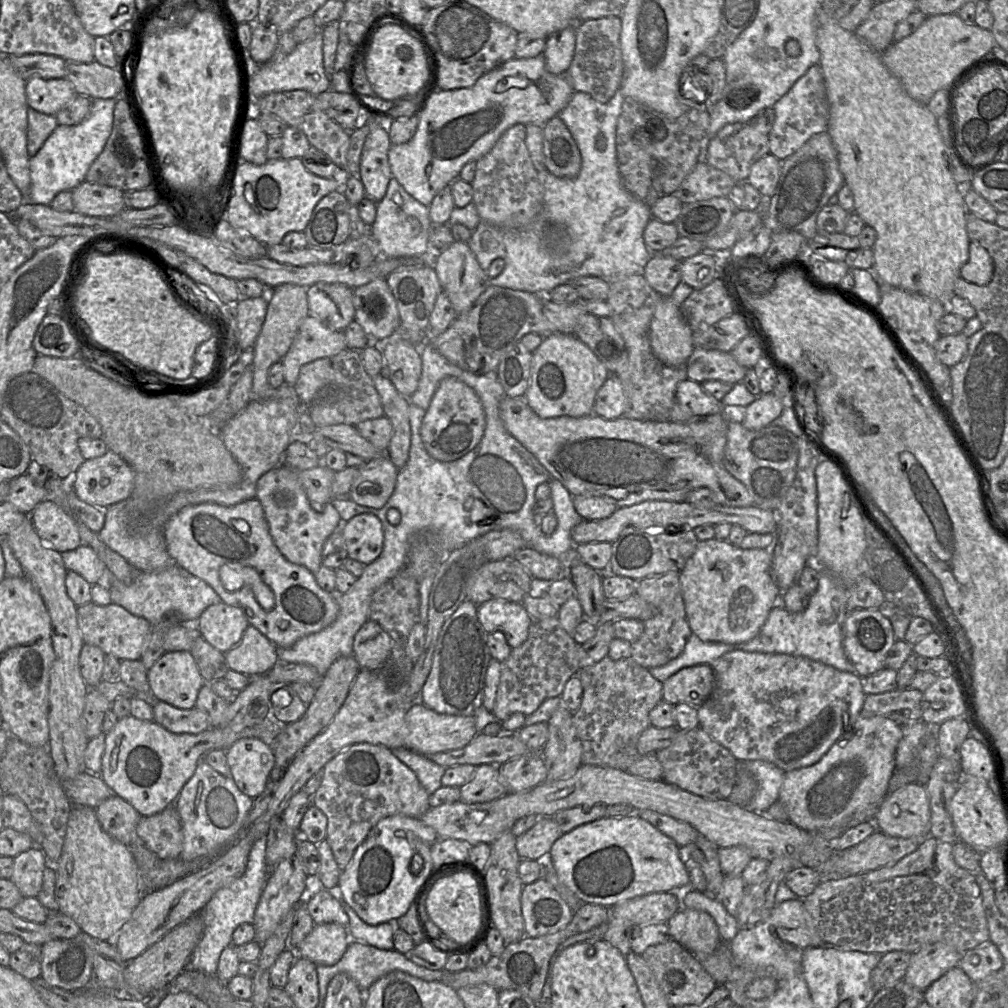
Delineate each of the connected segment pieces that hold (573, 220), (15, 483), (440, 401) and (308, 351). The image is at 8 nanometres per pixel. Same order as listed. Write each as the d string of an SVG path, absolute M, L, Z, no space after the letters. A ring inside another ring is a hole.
M620 88L614 94L614 96L606 103L600 103L594 100L589 94L584 92L574 92L571 100L567 104L567 106L558 113L558 117L563 120L565 125L568 127L569 131L571 132L574 140L576 141L580 154L581 154L581 169L579 174L575 178L559 178L551 174L548 170L539 171L539 180L543 186L543 203L540 212L537 216L533 219L533 221L525 226L522 229L503 229L497 226L494 226L486 221L480 219L478 215L478 211L476 208L475 203L471 201L468 205L464 207L454 207L451 212L450 219L448 221L448 225L453 224L462 224L465 225L467 228L472 230L472 235L470 240L467 242L470 249L474 253L480 267L487 271L490 267L493 260L496 258L502 258L505 261L505 267L503 271L496 277L488 279L488 285L491 286L499 286L502 288L509 288L513 290L520 290L525 291L533 294L538 294L542 296L546 296L550 293L554 288L557 286L567 284L571 280L583 277L583 276L596 276L601 277L607 280L614 280L615 278L626 277L633 274L643 274L644 267L646 266L648 260L650 259L651 255L653 254L644 242L644 230L650 219L652 218L651 207L645 204L643 201L632 195L623 185L621 176L618 169L617 163L617 152L616 152L616 125L618 121L618 117L622 111L622 105L625 101L625 97L623 96ZM549 222L556 222L560 225L563 225L571 238L571 245L569 250L565 254L552 254L548 252L544 247L544 242L541 242L541 233L545 226Z
M27 473L10 480L8 483L9 493L6 501L24 514L30 515L37 504L47 499L45 487L37 485Z
M455 377L441 380L421 424L420 435L428 454L441 462L460 459L481 441L486 426L485 412L475 391Z
M309 314L302 321L289 350L280 361L284 367L285 384L294 386L305 364L335 356L345 349L347 345L343 331L332 330Z

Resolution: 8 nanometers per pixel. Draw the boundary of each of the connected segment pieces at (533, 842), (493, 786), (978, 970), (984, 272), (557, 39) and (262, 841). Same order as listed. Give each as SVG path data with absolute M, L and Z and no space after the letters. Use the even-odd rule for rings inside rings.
M540 817L532 828L516 838L516 850L521 859L538 860L563 834L552 817Z
M483 764L476 767L471 780L460 787L460 801L486 803L504 796L507 790L499 781L498 766Z
M990 940L964 952L958 967L974 982L978 983L1000 970L1004 965L1003 957Z
M970 241L968 261L960 269L960 277L965 281L984 286L988 284L994 272L993 259L978 242Z
M576 25L555 32L546 39L542 55L548 72L564 74L569 68L575 50Z
M265 835L252 845L244 874L216 891L200 911L204 922L204 932L191 955L189 967L209 976L216 976L220 955L226 947L233 944L232 936L235 929L244 923L253 924L256 908L270 876L266 849L267 836Z

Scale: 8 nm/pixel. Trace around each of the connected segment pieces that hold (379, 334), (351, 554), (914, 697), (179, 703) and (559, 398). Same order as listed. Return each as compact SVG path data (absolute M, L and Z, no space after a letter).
M377 278L353 289L356 321L370 341L386 342L401 322L395 298L386 278Z
M360 514L342 524L347 557L369 565L380 555L384 534L380 520L372 514Z
M913 688L866 695L862 709L865 716L883 716L898 724L919 722L923 712L923 693Z
M189 651L165 652L147 670L147 680L150 686L150 694L153 696L154 701L163 701L181 709L195 707L199 690L205 684Z
M555 332L544 337L541 345L533 352L530 385L525 396L532 410L543 419L560 416L585 417L594 414L597 392L609 375L610 372L605 365L575 334Z

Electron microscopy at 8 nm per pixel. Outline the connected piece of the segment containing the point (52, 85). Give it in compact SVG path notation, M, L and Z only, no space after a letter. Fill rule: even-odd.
M31 78L26 81L25 91L27 103L31 108L54 116L79 95L66 78Z

